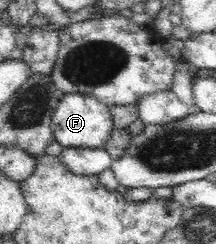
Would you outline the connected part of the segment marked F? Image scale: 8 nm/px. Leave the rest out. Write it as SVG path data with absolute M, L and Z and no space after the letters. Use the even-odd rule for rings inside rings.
M64 94L51 117L51 130L54 139L63 148L104 148L114 128L109 106L100 103L100 100L93 95Z

